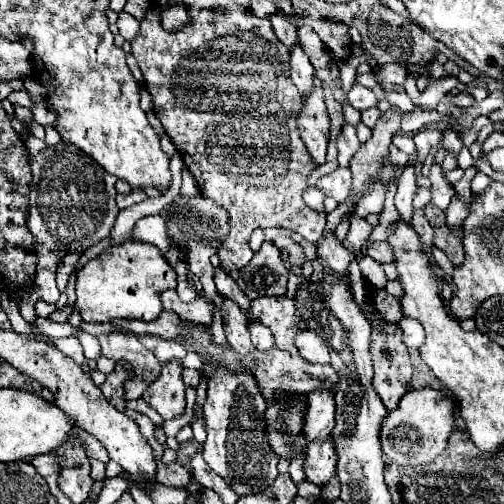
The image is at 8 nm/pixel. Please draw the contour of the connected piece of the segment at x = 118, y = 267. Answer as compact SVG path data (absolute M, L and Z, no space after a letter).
M127 240L101 252L77 272L77 308L85 322L109 322L115 318L155 320L161 310L161 294L177 286L177 274L155 244Z

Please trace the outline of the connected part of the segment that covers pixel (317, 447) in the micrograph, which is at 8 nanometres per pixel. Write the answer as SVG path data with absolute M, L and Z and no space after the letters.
M323 440L321 444L307 444L307 458L305 458L305 476L309 482L323 486L335 474L337 468L337 452L333 448L333 440Z

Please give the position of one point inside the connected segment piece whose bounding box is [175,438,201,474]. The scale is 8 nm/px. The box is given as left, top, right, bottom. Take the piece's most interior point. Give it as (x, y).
(188, 449)

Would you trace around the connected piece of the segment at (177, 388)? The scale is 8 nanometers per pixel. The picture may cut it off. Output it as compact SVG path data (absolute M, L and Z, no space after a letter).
M171 360L161 368L159 378L143 392L143 400L155 408L163 420L181 418L185 412L185 384L181 380L183 364Z

